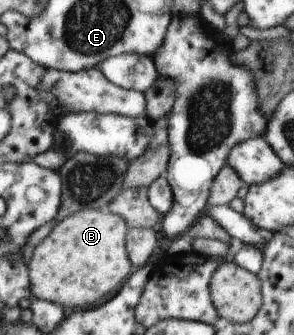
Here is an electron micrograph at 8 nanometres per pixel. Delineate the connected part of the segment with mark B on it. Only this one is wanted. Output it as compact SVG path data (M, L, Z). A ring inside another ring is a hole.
M84 209L62 219L32 253L32 294L69 309L92 309L103 304L132 275L133 264L125 249L125 239L125 217L107 209Z

